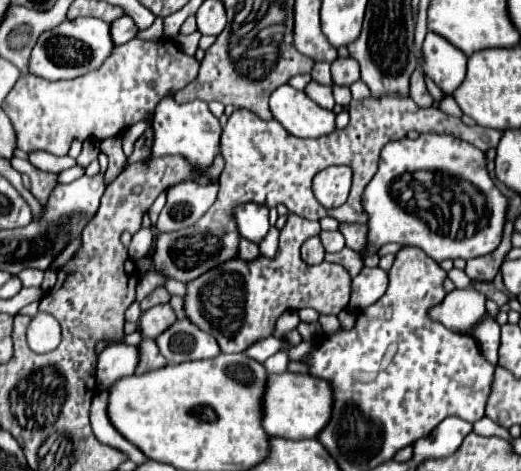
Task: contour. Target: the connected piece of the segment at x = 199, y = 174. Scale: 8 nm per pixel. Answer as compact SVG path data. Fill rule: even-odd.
M164 96L164 100L160 100L160 104L156 106L152 130L154 130L152 148L150 148L150 156L144 162L152 160L152 158L160 158L160 156L178 154L178 156L184 156L192 168L192 176L188 180L192 180L196 184L214 182L214 178L210 178L206 172L212 166L214 158L220 154L222 126L218 122L218 118L208 110L206 102L194 100L188 104L176 104L174 96Z

